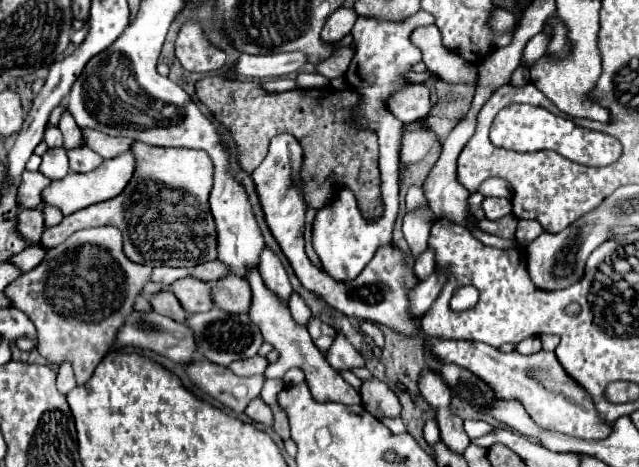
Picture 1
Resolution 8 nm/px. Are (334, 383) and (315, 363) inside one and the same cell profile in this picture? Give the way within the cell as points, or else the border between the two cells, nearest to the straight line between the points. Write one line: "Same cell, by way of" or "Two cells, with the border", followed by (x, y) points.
Same cell, by way of (325, 371)

